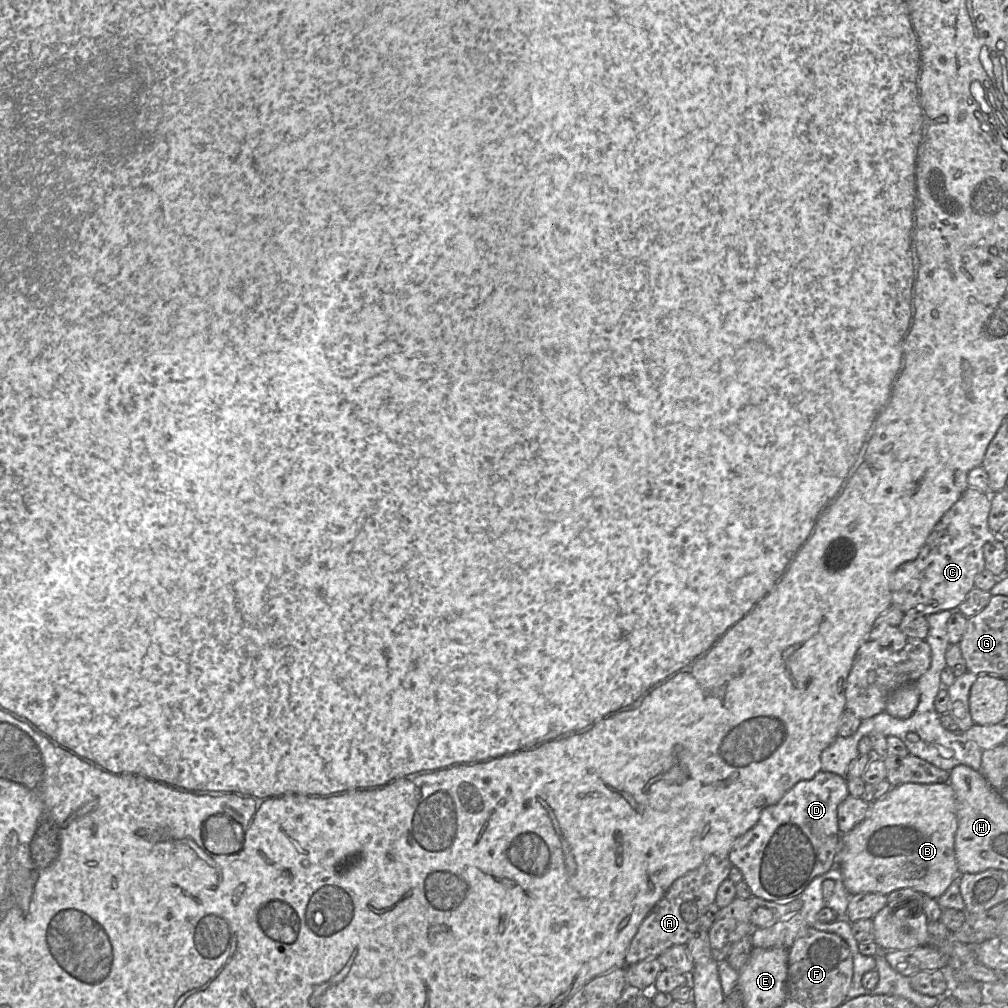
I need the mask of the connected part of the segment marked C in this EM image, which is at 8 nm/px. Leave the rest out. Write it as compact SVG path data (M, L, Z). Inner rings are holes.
M968 487L933 528L918 557L899 566L892 575L890 607L896 607L903 613L915 610L925 616L945 610L957 611L975 587L976 576L985 569L983 546L998 538L998 534L992 532L988 525L990 508L991 492L983 493L976 488Z

